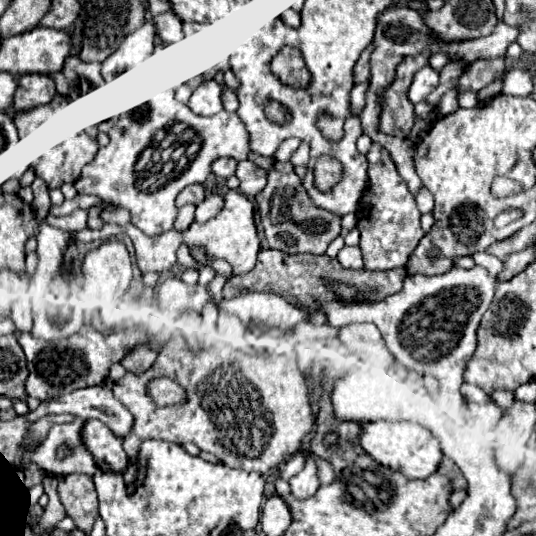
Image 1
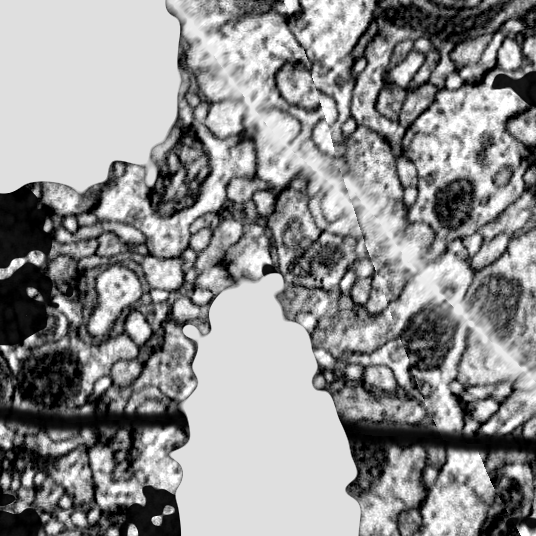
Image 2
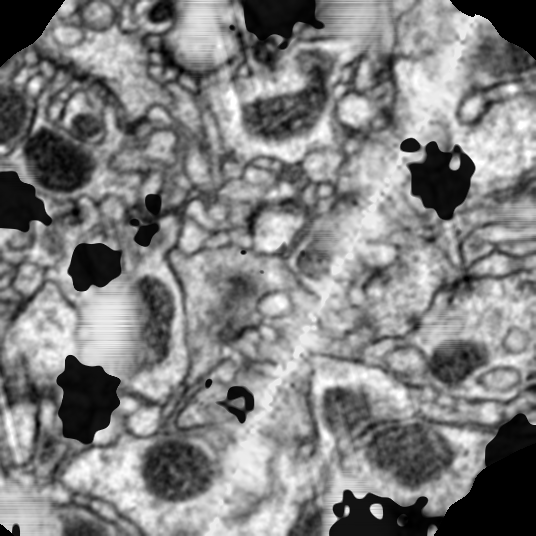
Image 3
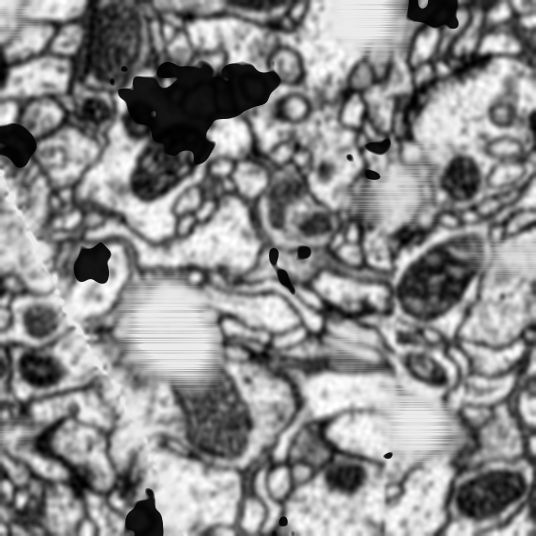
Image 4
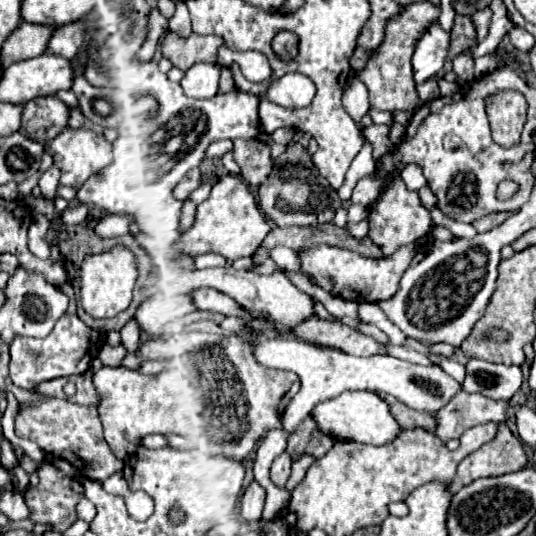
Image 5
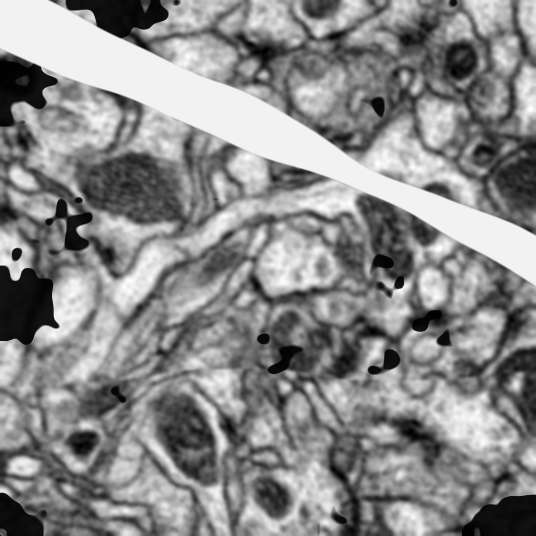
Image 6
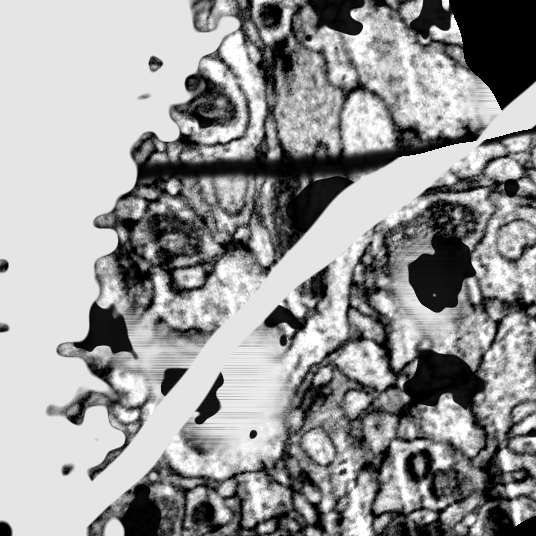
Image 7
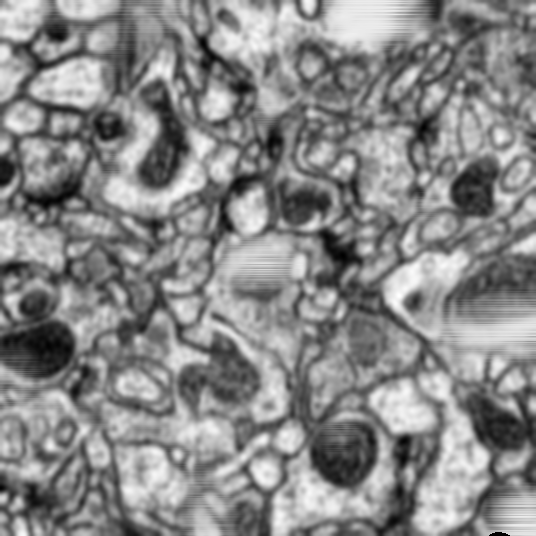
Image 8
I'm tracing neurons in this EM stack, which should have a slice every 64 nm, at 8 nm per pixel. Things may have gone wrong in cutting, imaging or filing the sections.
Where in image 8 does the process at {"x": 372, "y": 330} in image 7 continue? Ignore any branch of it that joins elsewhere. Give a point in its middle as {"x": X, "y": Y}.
{"x": 186, "y": 309}

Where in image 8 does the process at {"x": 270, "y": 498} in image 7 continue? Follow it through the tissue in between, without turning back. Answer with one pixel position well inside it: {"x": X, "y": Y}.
{"x": 48, "y": 165}

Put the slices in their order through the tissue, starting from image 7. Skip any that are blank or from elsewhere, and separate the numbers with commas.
7, 6, 5, 4, 1, 2, 3, 8

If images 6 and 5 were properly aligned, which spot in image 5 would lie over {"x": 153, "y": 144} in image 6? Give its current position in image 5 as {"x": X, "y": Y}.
{"x": 167, "y": 411}

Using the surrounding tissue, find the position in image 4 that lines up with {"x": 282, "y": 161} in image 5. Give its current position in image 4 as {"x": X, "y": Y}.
{"x": 279, "y": 180}

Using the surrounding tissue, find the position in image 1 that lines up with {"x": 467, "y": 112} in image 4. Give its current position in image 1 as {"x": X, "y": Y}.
{"x": 472, "y": 151}

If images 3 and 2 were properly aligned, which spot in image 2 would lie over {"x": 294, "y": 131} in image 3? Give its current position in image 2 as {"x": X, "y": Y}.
{"x": 198, "y": 179}

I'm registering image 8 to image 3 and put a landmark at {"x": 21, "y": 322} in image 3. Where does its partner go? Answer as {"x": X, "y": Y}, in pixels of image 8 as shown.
{"x": 124, "y": 490}

